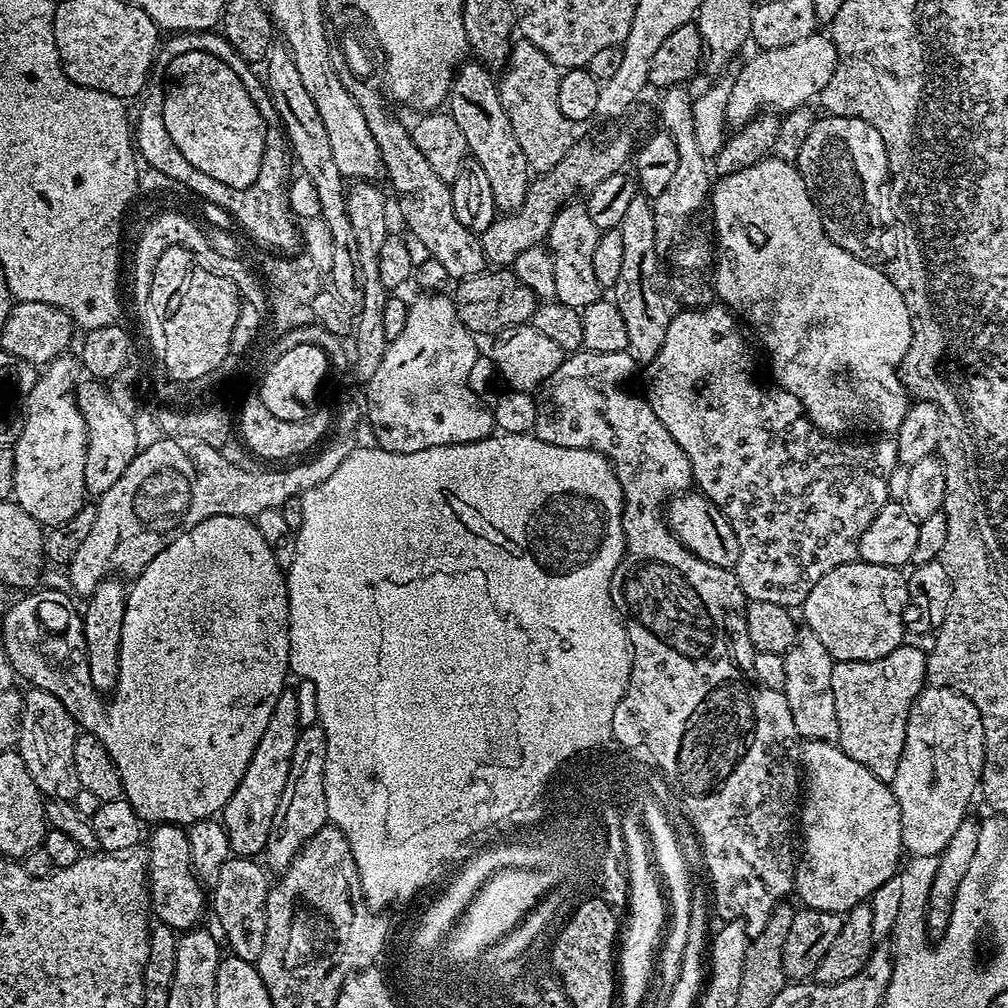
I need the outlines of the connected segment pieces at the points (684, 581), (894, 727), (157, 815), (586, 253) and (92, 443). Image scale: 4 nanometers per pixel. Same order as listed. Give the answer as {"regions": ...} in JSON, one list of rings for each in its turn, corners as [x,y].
{"regions":[[[[581,350],[565,355],[558,370],[554,370],[554,374],[550,374],[550,378],[538,389],[534,435],[547,444],[562,444],[565,448],[592,448],[612,461],[612,469],[615,470],[624,491],[624,557],[620,559],[612,575],[612,602],[622,609],[624,629],[628,632],[628,643],[632,645],[632,677],[628,679],[628,690],[623,698],[628,710],[626,714],[615,719],[616,734],[627,745],[647,745],[655,756],[667,763],[671,781],[685,787],[687,807],[691,808],[688,816],[691,817],[704,848],[706,876],[710,881],[711,895],[714,897],[715,915],[717,912],[721,916],[719,919],[724,922],[737,918],[743,920],[746,934],[751,938],[766,929],[767,919],[775,910],[776,904],[788,898],[788,895],[791,897],[794,892],[798,856],[795,851],[792,853],[792,836],[788,831],[794,828],[794,821],[798,816],[798,801],[802,796],[802,769],[799,765],[801,741],[794,730],[794,718],[790,718],[790,706],[784,693],[762,686],[754,676],[754,649],[750,642],[750,634],[746,632],[746,597],[740,583],[737,580],[728,580],[728,576],[720,580],[720,572],[712,572],[712,567],[704,568],[704,562],[696,564],[696,555],[685,548],[678,539],[660,540],[660,544],[652,544],[652,540],[648,540],[648,536],[656,536],[656,524],[648,524],[648,516],[640,516],[640,508],[644,508],[645,505],[644,500],[640,500],[640,496],[644,496],[644,476],[640,476],[640,472],[632,472],[632,480],[628,480],[624,464],[652,464],[652,468],[656,468],[656,476],[672,476],[672,472],[676,472],[672,464],[680,464],[680,472],[692,472],[692,468],[684,468],[686,454],[682,446],[678,446],[678,442],[670,438],[670,430],[666,430],[666,426],[658,422],[658,414],[654,414],[647,399],[643,395],[635,396],[624,385],[636,367],[638,361],[629,351],[602,354]]],[[[901,642],[890,654],[877,660],[841,660],[832,665],[832,689],[834,690],[834,710],[838,710],[838,747],[854,762],[862,762],[870,774],[874,774],[883,784],[891,785],[902,758],[903,744],[906,742],[906,726],[911,706],[926,687],[928,658],[925,649],[915,648],[909,642]]],[[[211,516],[200,522],[198,526],[189,530],[186,534],[174,538],[174,542],[170,542],[168,550],[163,552],[160,558],[152,563],[150,568],[142,570],[142,574],[135,577],[134,584],[136,584],[136,592],[135,588],[129,591],[126,616],[122,618],[122,642],[120,643],[118,682],[116,683],[115,691],[111,693],[110,699],[105,706],[107,709],[106,715],[103,718],[95,718],[94,720],[94,734],[104,743],[106,750],[110,754],[110,758],[114,758],[114,766],[118,766],[118,774],[122,778],[122,786],[124,787],[126,798],[134,806],[137,814],[140,815],[141,821],[149,822],[148,820],[152,820],[151,823],[153,825],[178,824],[187,826],[199,820],[215,817],[223,809],[224,803],[234,794],[234,790],[239,786],[242,777],[244,777],[246,766],[250,762],[250,758],[254,754],[254,750],[266,730],[266,722],[270,722],[270,714],[274,714],[274,702],[278,702],[278,698],[286,691],[284,679],[289,679],[290,676],[290,669],[288,667],[288,655],[290,654],[290,638],[288,637],[288,581],[285,569],[278,566],[278,562],[274,558],[270,546],[266,546],[266,538],[262,538],[262,534],[258,534],[256,525],[251,519],[242,516]]],[[[583,203],[567,204],[548,231],[546,247],[552,253],[554,262],[555,299],[571,308],[584,309],[590,302],[601,299],[602,289],[598,278],[594,278],[594,246],[598,246],[601,229],[590,222],[590,214]]],[[[84,378],[76,386],[76,405],[86,422],[88,445],[86,446],[86,474],[84,475],[85,493],[93,497],[103,496],[122,474],[126,466],[135,458],[138,451],[138,437],[134,434],[134,422],[129,409],[114,402],[111,391],[101,381]]]]}

